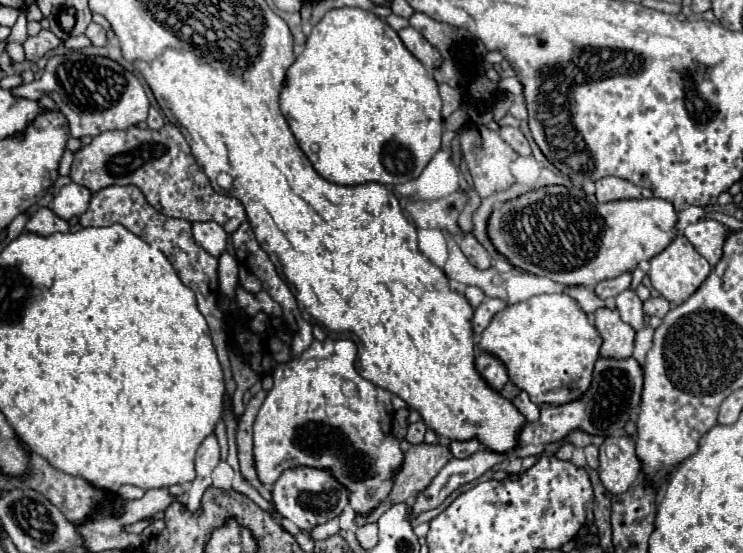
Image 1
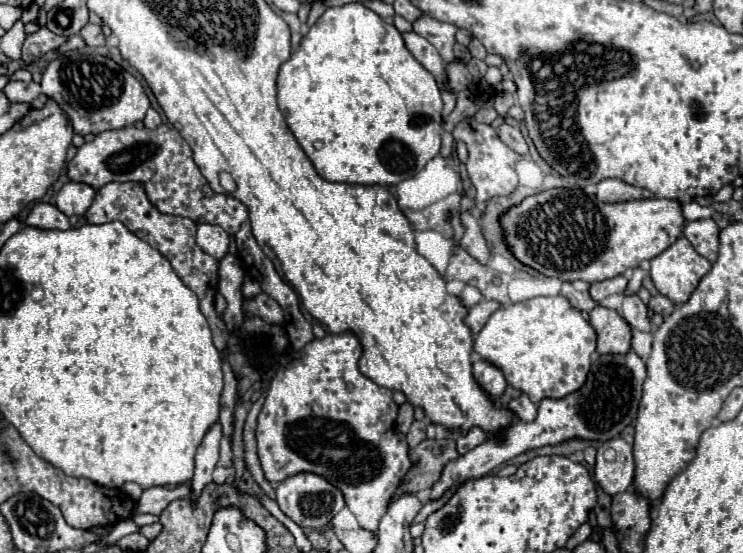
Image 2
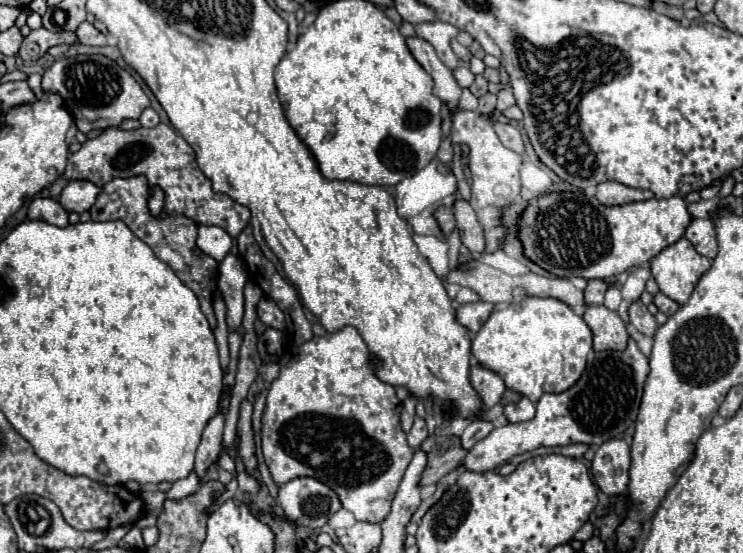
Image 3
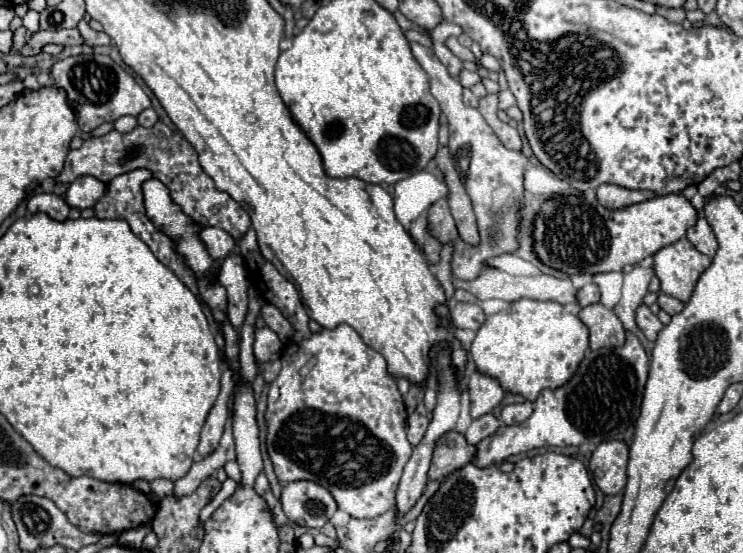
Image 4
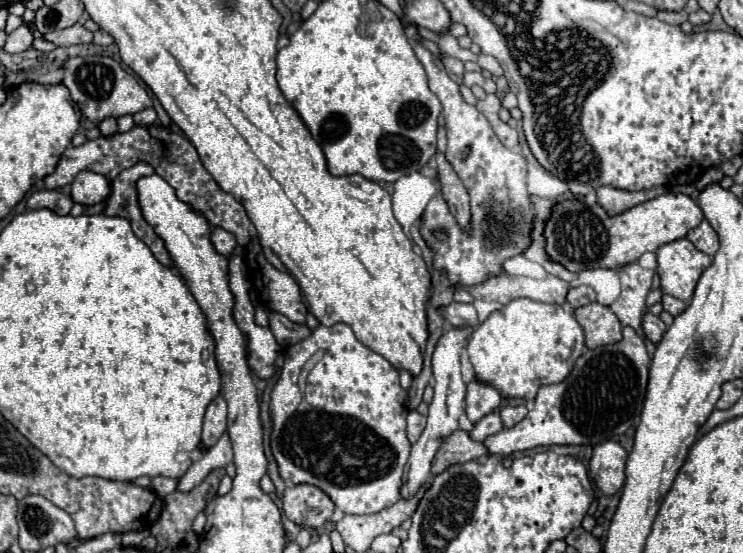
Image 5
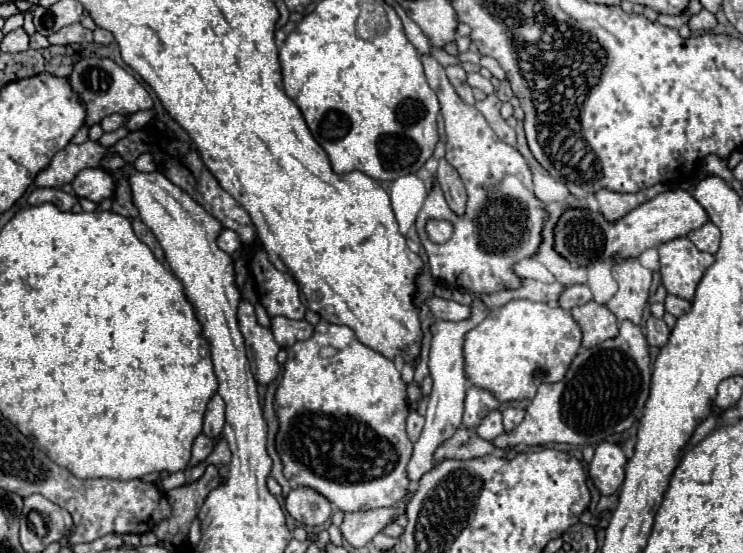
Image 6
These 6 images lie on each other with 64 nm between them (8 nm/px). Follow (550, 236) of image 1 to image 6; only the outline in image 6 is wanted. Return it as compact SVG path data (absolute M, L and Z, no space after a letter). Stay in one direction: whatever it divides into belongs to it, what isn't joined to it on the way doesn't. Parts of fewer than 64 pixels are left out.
M684 190L662 192L656 198L640 204L614 224L608 222L602 212L588 208L568 208L562 212L554 226L554 250L574 266L594 266L606 260L638 258L648 248L658 248L664 242L686 236L708 222L706 210Z

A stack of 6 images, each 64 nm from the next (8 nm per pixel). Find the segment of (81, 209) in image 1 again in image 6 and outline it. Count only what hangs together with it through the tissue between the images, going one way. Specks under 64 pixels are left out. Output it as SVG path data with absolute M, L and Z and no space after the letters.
M86 168L74 178L72 190L78 198L102 202L114 194L114 178L102 168Z

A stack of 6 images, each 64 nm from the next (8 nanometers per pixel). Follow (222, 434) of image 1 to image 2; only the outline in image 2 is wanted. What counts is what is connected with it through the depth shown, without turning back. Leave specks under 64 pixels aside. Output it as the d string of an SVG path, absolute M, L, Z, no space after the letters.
M226 438L220 440L220 460L218 466L232 466L232 452L230 452L230 444Z

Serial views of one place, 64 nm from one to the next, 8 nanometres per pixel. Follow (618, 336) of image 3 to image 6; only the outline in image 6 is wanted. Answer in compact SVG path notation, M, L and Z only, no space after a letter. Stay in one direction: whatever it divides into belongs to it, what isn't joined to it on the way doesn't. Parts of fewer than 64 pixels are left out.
M588 302L584 306L576 306L572 308L572 316L578 322L578 326L582 328L582 346L584 348L594 348L598 344L602 344L604 340L616 338L620 324L616 320L616 316L602 304L598 302Z

